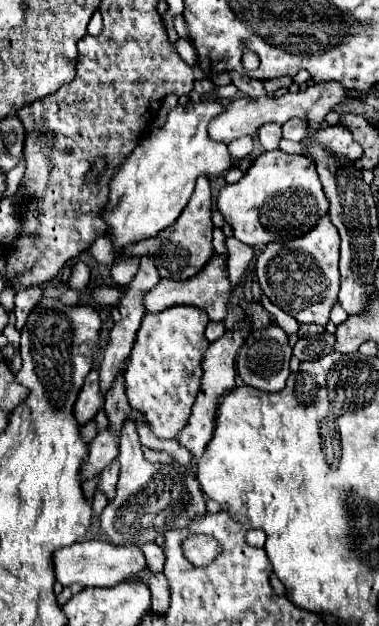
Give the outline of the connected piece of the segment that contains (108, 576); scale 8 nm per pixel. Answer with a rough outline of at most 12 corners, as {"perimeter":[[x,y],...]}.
{"perimeter":[[84,540],[52,554],[62,586],[114,586],[146,568],[138,546]]}

